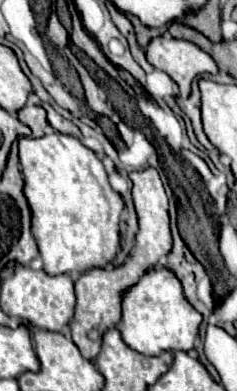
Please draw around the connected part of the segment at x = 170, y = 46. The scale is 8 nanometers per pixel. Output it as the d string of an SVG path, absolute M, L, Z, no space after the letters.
M168 31L149 42L145 56L147 62L153 64L153 68L167 72L177 82L183 98L189 96L193 78L205 72L217 72L217 64L207 52L203 52L193 42L173 38Z

